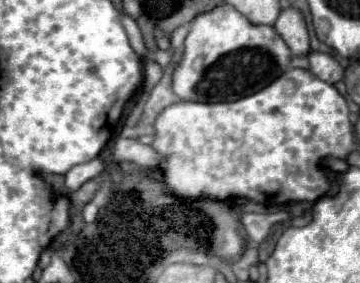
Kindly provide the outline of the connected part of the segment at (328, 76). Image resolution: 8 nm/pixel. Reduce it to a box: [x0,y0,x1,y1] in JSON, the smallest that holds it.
[309,51,343,85]

